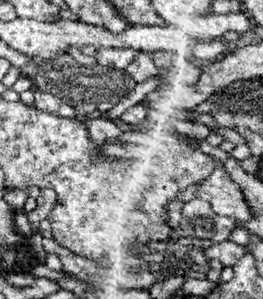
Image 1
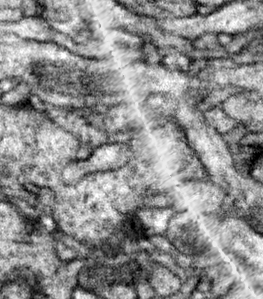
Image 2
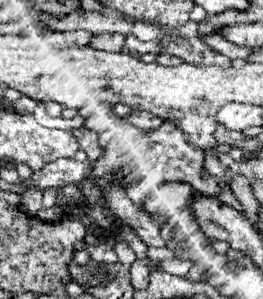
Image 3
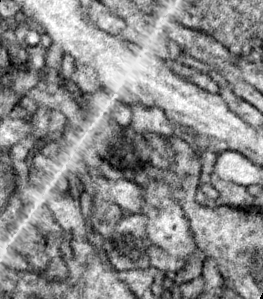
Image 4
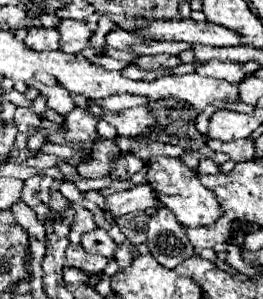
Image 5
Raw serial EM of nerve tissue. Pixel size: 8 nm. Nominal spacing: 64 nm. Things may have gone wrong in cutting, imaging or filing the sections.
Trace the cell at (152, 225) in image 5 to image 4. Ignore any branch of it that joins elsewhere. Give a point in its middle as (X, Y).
(130, 250)

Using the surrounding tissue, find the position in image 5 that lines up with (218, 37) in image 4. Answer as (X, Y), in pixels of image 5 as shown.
(157, 15)

